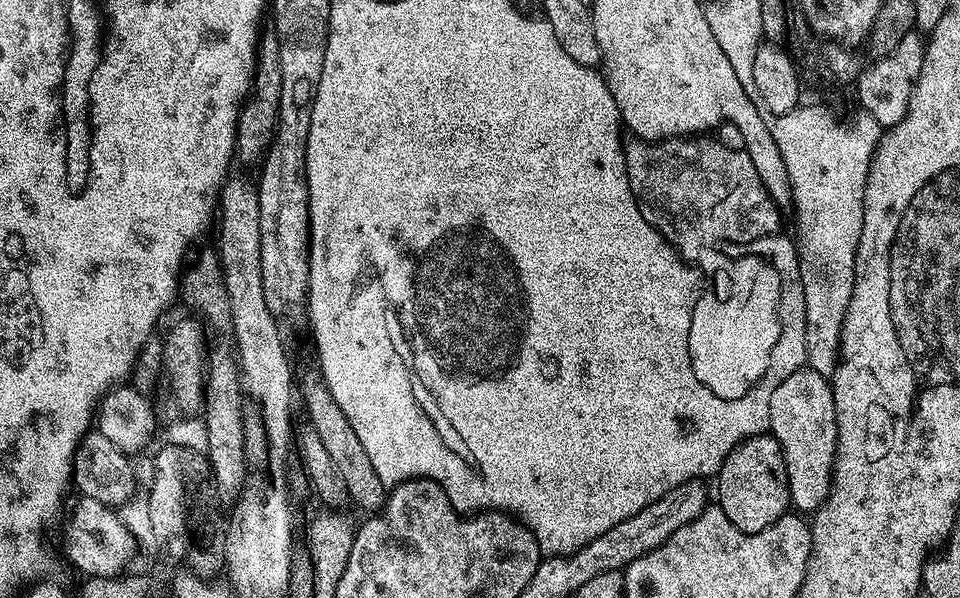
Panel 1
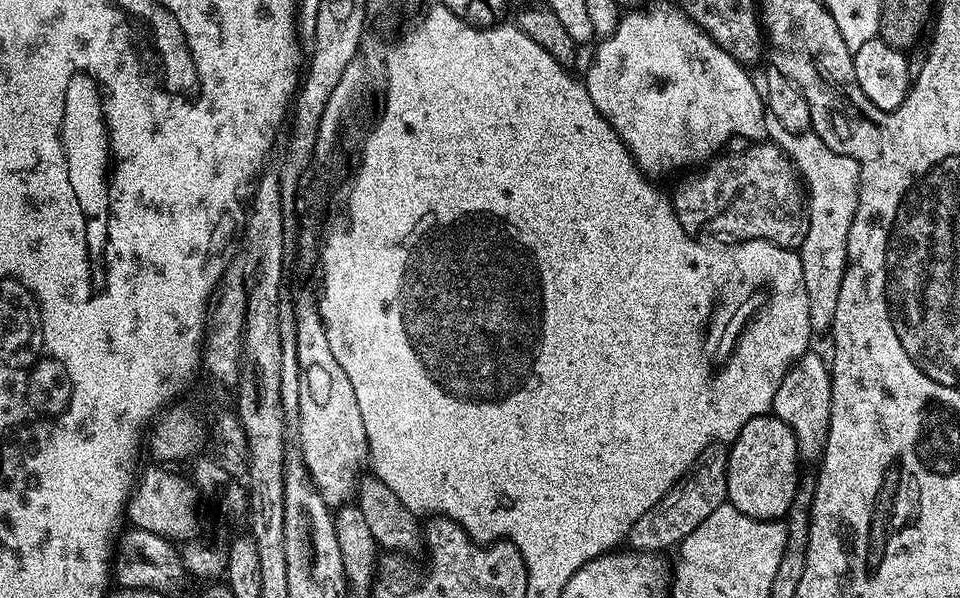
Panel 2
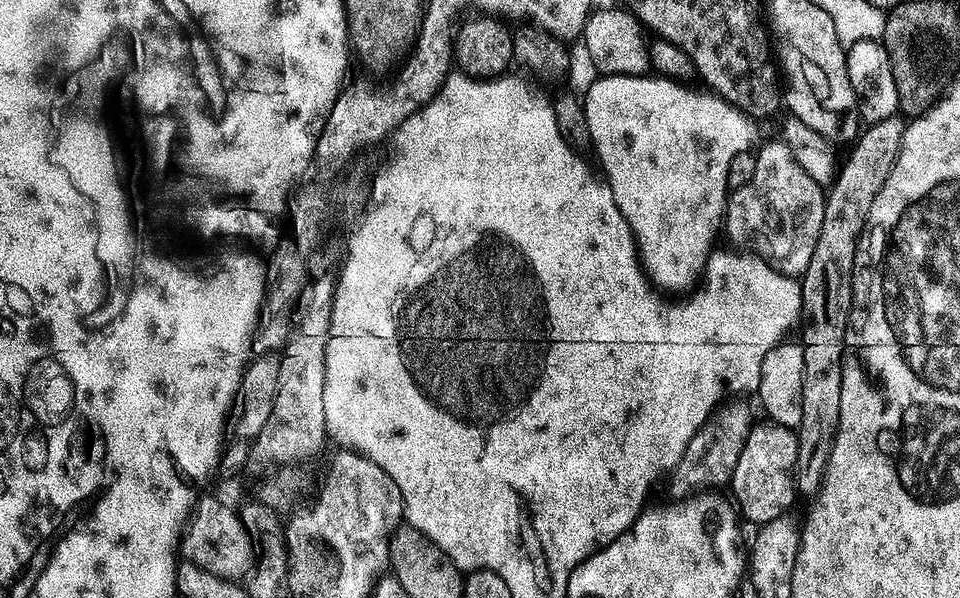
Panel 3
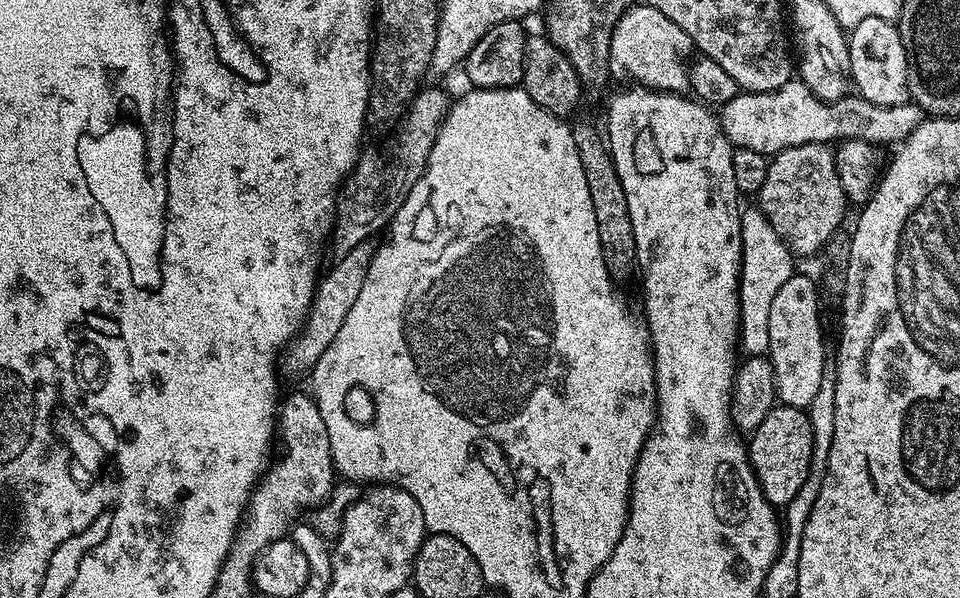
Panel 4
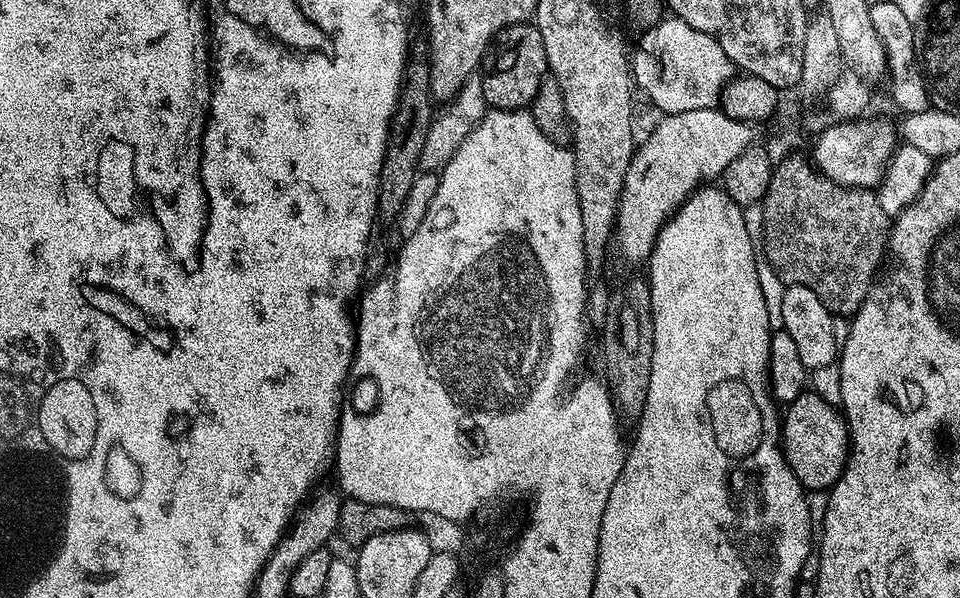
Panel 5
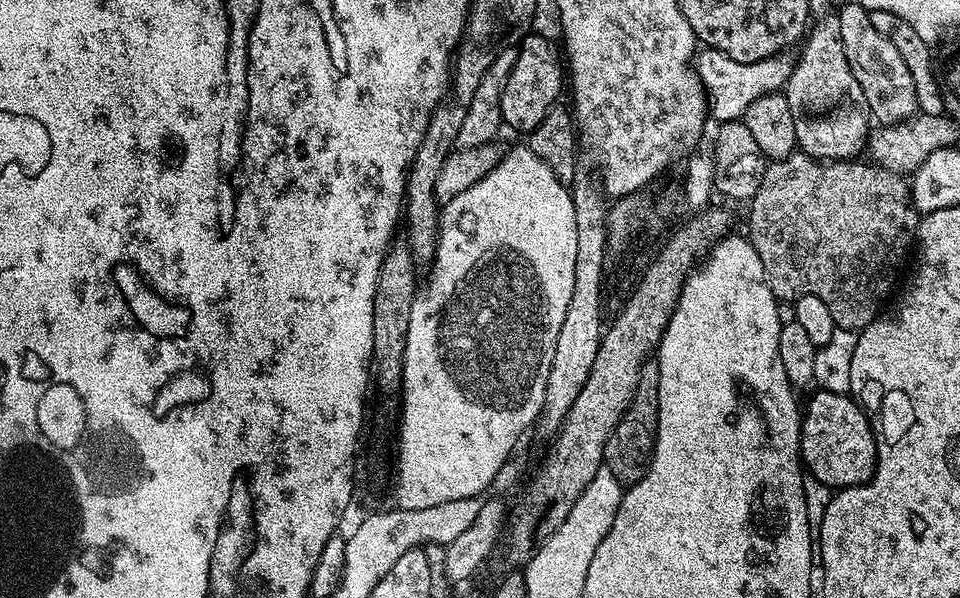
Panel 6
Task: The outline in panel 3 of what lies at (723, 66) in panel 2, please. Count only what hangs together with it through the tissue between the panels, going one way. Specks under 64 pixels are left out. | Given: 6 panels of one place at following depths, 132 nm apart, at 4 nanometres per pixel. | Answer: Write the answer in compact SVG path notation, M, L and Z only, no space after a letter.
M600 74L595 82L583 93L584 117L588 123L586 129L587 139L592 139L596 147L596 156L600 159L599 167L604 167L603 175L608 185L612 187L614 202L618 202L618 210L632 227L636 238L636 247L642 257L642 263L650 275L651 281L664 288L682 288L690 285L694 280L699 281L705 271L710 253L713 251L712 243L716 240L716 227L721 227L725 218L725 208L728 204L730 189L727 182L727 168L739 151L746 151L753 147L756 140L757 121L741 108L737 108L731 101L723 96L703 87L691 88L688 84L679 84L676 78L669 78L664 74Z

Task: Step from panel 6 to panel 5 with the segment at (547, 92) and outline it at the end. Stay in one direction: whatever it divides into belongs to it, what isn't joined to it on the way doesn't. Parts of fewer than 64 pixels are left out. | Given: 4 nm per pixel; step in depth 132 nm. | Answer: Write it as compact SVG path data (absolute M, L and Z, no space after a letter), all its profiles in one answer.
M535 23L515 24L500 33L495 52L496 61L492 64L492 73L483 77L489 109L501 112L527 109L534 102L542 82L549 75L546 46L542 46L542 34L537 30Z

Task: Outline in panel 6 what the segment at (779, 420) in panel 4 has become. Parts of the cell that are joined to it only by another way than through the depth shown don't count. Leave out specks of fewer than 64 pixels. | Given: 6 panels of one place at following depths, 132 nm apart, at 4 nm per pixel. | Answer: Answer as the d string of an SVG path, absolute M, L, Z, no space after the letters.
M814 391L802 408L800 458L803 467L831 490L867 484L876 469L876 439L863 408L851 395Z

